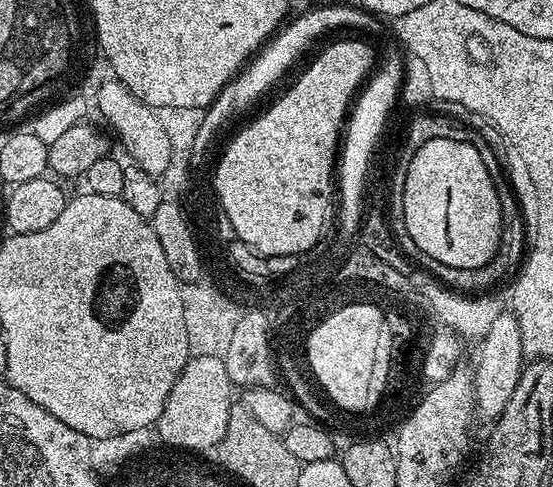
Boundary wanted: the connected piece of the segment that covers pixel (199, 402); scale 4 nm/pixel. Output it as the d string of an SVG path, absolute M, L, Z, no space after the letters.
M217 356L190 357L181 372L181 376L173 384L169 396L163 405L163 411L157 423L159 438L164 447L174 448L184 452L210 451L225 436L225 428L229 424L229 416L233 409L231 403L231 390L233 383L229 380L229 372L225 372L222 358Z

